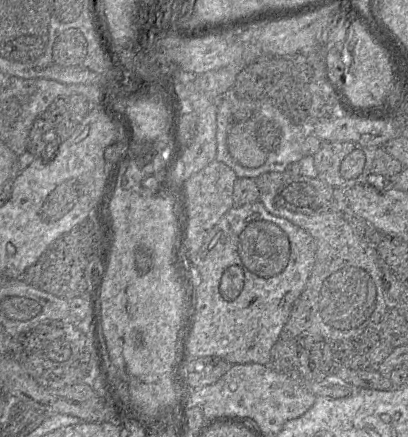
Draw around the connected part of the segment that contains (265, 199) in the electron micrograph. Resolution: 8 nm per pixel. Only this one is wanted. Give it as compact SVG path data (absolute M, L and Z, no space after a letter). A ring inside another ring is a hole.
M271 172L256 178L259 190L259 201L271 214L287 219L307 231L316 243L315 264L305 289L295 303L290 317L285 324L280 337L272 349L270 366L280 373L296 375L298 353L301 340L307 336L323 336L333 341L351 341L370 326L377 326L383 320L389 309L381 278L381 259L376 248L369 245L337 212L324 212L316 215L293 213L275 204L275 197L284 184L284 175Z

